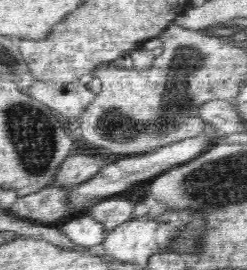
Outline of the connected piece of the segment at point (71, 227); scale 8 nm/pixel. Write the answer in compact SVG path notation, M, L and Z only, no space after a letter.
M89 214L66 222L60 227L60 232L76 245L86 248L102 244L107 235L102 223Z

